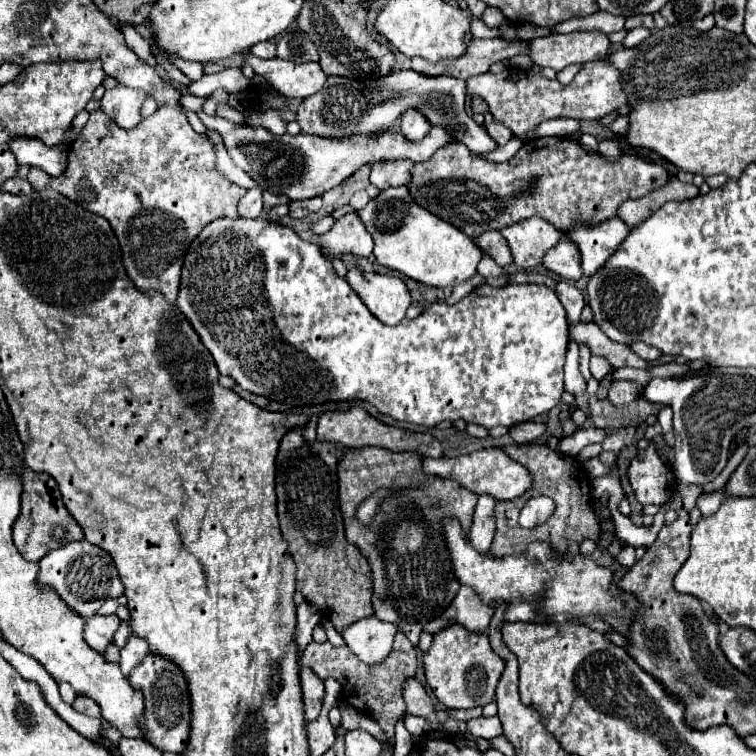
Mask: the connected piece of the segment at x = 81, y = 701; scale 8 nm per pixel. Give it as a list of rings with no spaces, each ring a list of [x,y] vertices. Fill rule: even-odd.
[[[76,697],[76,701],[72,703],[72,707],[80,713],[86,713],[90,717],[100,717],[100,709],[98,709],[98,703],[90,701],[90,697]]]

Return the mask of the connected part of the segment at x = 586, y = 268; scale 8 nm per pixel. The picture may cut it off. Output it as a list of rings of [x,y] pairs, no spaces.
[[[610,217],[610,221],[602,221],[598,225],[576,227],[574,231],[568,229],[564,237],[578,245],[582,257],[582,273],[594,275],[614,253],[614,249],[620,247],[628,231],[630,227],[622,219]]]

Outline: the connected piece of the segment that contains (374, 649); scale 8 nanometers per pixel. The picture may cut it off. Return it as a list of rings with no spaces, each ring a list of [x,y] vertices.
[[[372,615],[346,627],[340,635],[344,643],[350,647],[350,651],[358,655],[358,659],[372,665],[382,661],[386,653],[390,653],[396,631],[398,631],[396,625],[380,621],[378,617]]]

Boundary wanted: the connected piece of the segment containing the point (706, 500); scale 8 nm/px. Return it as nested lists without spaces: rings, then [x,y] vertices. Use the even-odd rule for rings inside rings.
[[[716,491],[716,493],[710,493],[710,495],[704,493],[704,495],[698,497],[698,507],[700,507],[702,515],[708,517],[708,515],[712,515],[714,511],[718,511],[718,507],[720,507],[722,501],[724,501],[724,493],[722,493],[722,491]]]

